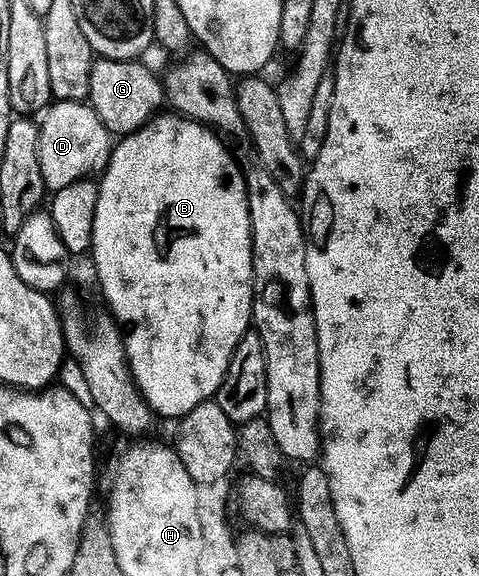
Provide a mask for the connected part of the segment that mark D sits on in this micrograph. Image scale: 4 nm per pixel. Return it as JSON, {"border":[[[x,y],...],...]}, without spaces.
{"border":[[[54,101],[40,115],[38,128],[38,160],[42,176],[50,191],[63,188],[75,180],[100,171],[109,160],[111,135],[92,106],[84,101]]]}

